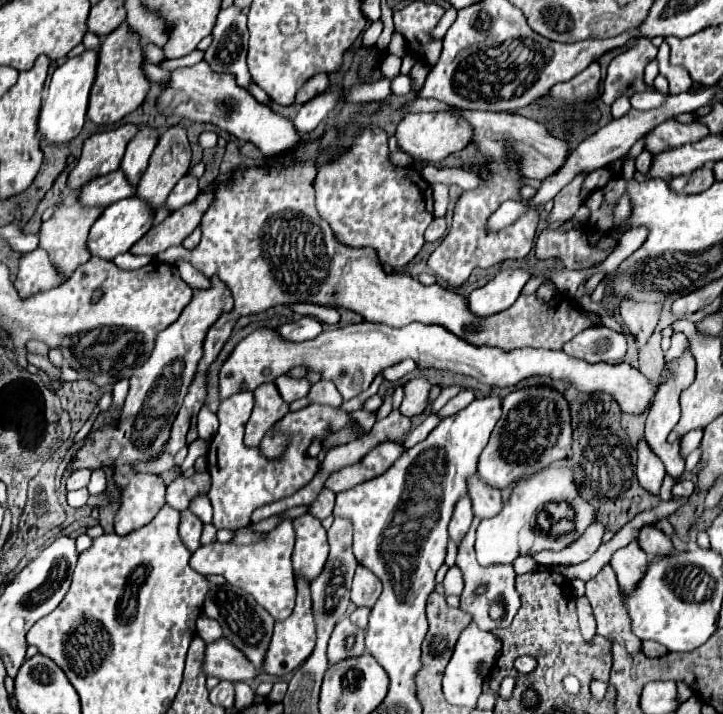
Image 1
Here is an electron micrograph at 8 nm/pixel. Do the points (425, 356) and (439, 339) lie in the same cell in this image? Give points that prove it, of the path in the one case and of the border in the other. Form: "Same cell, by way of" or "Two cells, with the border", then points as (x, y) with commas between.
Same cell, by way of (430, 347)

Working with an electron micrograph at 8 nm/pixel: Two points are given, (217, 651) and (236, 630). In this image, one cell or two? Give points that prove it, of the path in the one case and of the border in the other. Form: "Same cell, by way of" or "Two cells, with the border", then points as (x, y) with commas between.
Two cells, with the border (222, 636), (225, 637), (227, 641), (230, 641), (237, 649), (239, 649), (241, 653), (244, 653), (245, 657), (253, 664), (253, 667), (259, 673)

